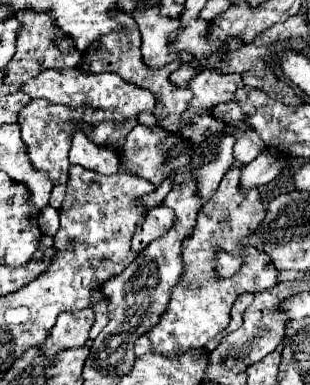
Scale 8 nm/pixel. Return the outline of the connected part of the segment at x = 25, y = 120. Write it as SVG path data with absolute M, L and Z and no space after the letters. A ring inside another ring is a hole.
M45 99L31 100L19 114L21 139L27 145L31 165L35 169L47 173L53 183L67 183L67 171L71 167L69 149L71 149L73 135L81 129L81 123L97 125L101 121L123 121L123 117L115 117L115 113L107 113L107 111L101 111L101 109L85 109L85 107L72 109L61 104L51 104Z

